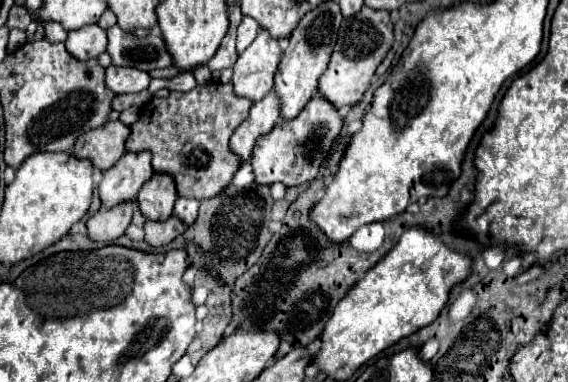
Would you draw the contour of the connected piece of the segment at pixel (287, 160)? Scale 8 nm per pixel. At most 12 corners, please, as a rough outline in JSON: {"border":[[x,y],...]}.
{"border":[[322,93],[256,141],[256,181],[314,181],[344,119]]}

